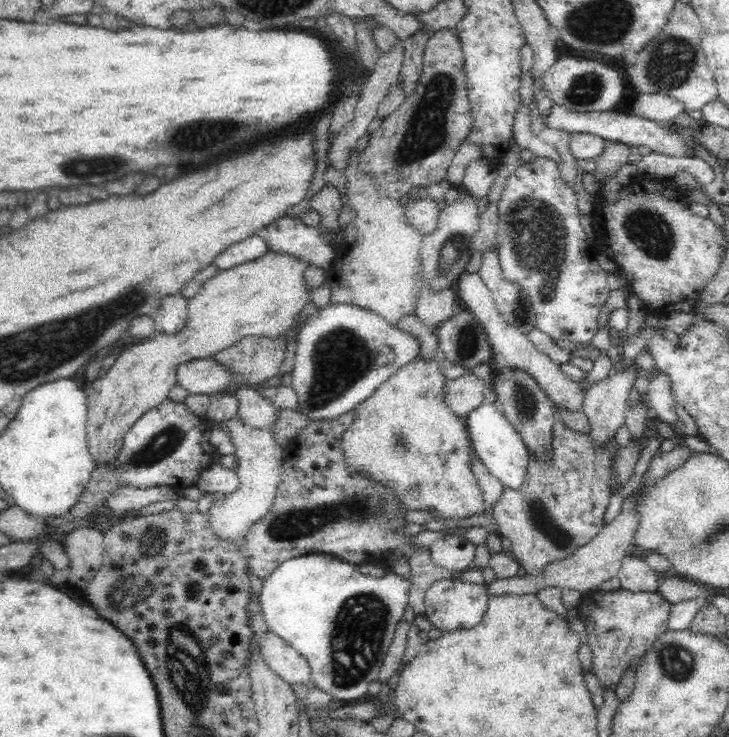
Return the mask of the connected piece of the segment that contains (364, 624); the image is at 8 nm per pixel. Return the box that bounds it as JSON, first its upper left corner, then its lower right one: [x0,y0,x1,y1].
[259,553,409,702]

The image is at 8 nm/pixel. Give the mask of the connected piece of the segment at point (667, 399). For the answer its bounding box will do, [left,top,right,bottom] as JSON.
[645,372,676,424]

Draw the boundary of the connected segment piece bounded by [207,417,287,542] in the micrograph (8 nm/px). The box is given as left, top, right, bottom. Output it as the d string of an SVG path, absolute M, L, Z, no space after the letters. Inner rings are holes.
M238 417L225 422L229 430L231 441L236 447L236 472L240 479L240 486L230 494L224 496L220 503L214 502L207 512L212 531L220 538L230 538L240 542L250 528L265 517L272 506L275 490L281 481L284 457L287 445L278 444L277 439L268 429L252 429L242 423Z

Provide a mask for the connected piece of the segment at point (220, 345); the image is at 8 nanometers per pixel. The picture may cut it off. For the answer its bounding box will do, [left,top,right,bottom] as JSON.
[86,250,312,462]

